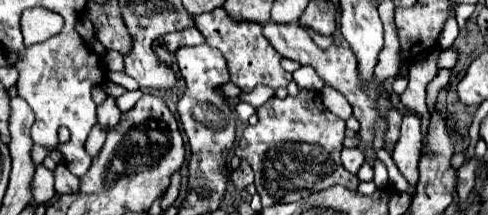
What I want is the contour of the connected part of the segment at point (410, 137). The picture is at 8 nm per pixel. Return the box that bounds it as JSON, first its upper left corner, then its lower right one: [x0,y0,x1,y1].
[392,111,422,187]

